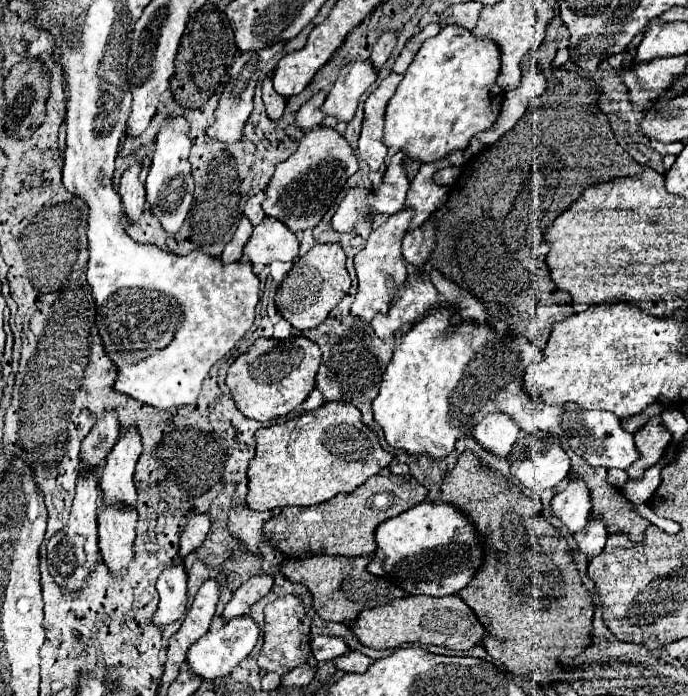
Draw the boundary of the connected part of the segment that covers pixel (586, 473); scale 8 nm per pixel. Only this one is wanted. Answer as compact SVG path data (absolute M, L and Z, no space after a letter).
M563 445L563 449L565 449L565 453L567 453L569 459L571 459L571 471L569 471L569 477L573 477L573 479L583 479L583 481L587 483L587 487L589 487L589 493L591 493L591 505L593 505L593 507L591 507L593 517L599 517L599 519L605 521L609 535L611 535L611 533L627 533L627 535L631 535L631 539L633 539L635 543L641 543L641 541L643 541L643 533L645 533L647 525L651 525L651 523L649 523L645 517L635 515L635 509L629 507L625 495L621 493L621 489L611 487L611 485L607 483L607 469L587 465L587 463L583 461L583 457L579 457L579 455L573 453L573 449L571 449L569 445Z

